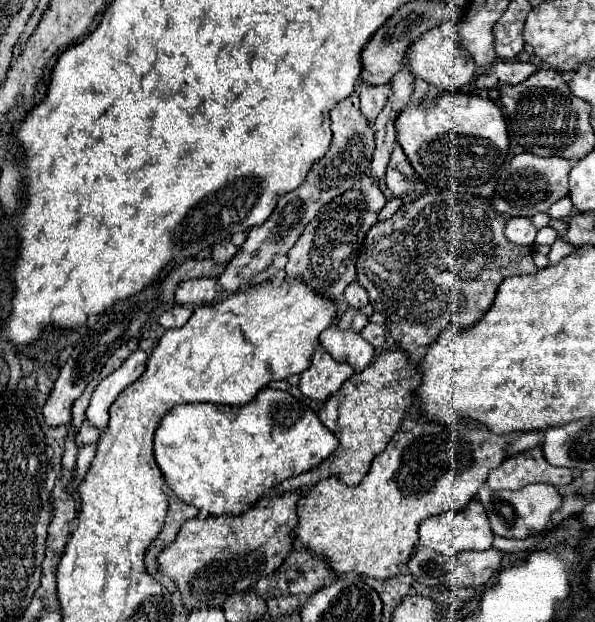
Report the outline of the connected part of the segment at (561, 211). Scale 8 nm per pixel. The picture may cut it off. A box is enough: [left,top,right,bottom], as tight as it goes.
[548,197,574,219]

